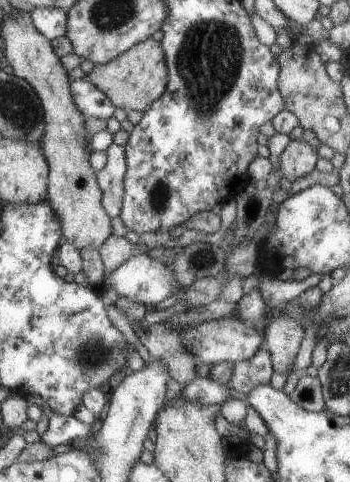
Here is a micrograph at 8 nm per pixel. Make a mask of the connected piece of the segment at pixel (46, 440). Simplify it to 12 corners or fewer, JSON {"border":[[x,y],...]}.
{"border":[[52,412],[40,442],[52,449],[93,434],[74,414]]}

